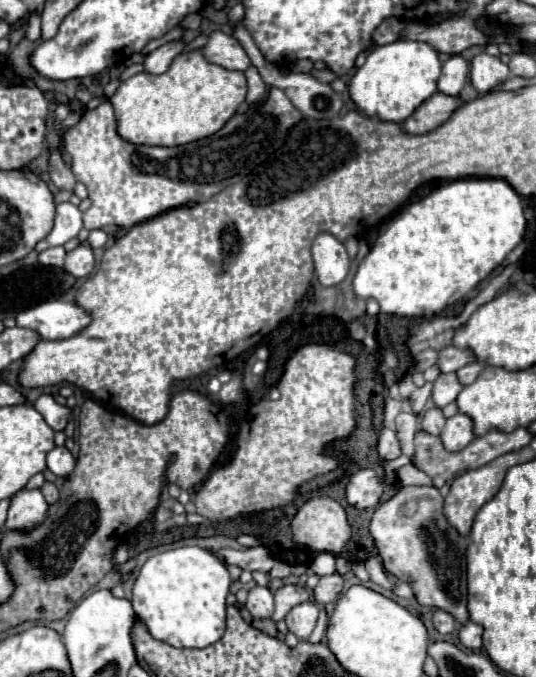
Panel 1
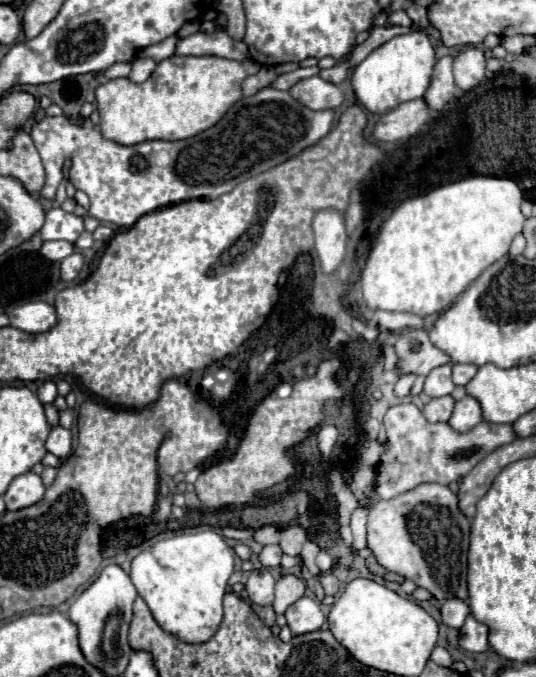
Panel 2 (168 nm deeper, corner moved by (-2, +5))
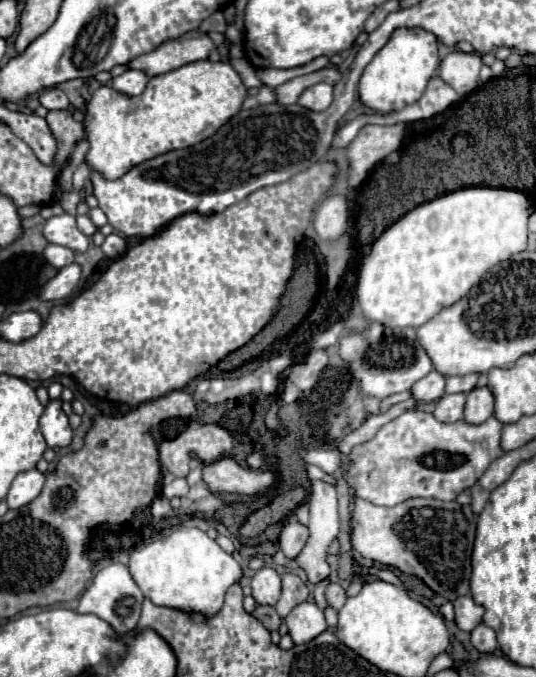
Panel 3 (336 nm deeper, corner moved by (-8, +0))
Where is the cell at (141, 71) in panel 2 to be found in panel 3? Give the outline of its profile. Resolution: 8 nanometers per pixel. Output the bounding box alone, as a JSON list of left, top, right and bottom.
[112,69,150,95]

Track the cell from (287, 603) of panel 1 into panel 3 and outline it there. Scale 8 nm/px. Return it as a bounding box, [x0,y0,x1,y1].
[276,573,310,619]

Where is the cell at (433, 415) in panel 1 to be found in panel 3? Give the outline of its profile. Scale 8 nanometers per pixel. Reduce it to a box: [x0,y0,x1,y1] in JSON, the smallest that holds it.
[434,393,466,423]

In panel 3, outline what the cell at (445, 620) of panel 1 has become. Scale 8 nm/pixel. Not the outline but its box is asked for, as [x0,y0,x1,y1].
[454,595,484,631]

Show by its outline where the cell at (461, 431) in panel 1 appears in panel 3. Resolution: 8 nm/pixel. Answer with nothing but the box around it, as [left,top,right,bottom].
[464,387,494,425]

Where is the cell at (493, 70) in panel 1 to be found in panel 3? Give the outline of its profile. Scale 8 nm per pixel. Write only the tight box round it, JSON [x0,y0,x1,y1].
[438,51,482,95]

